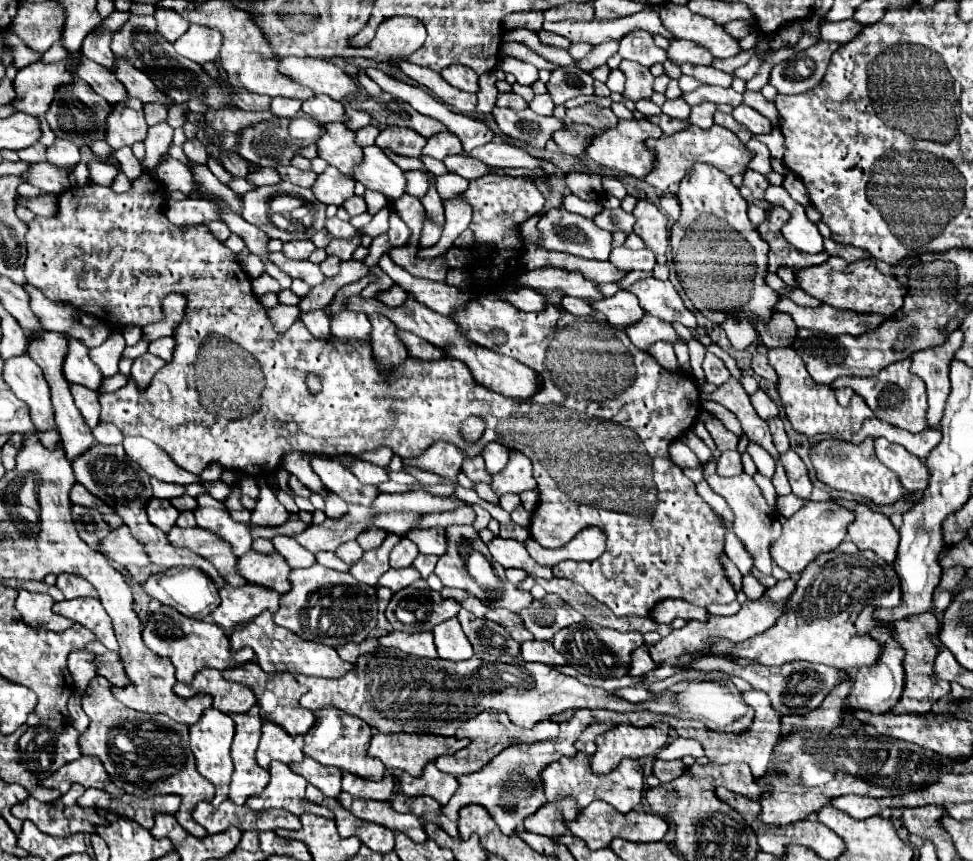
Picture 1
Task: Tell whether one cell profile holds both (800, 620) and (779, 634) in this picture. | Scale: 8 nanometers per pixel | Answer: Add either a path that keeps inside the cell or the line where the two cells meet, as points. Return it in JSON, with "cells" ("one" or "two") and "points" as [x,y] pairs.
{"cells":"one","points":[[796,640]]}

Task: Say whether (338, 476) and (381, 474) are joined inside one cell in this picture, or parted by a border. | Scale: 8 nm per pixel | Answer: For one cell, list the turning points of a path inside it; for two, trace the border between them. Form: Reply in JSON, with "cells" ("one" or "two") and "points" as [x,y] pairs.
{"cells":"two","points":[[348,466],[348,471],[351,471],[351,474],[355,476],[355,478],[359,480],[361,484],[379,487]]}

